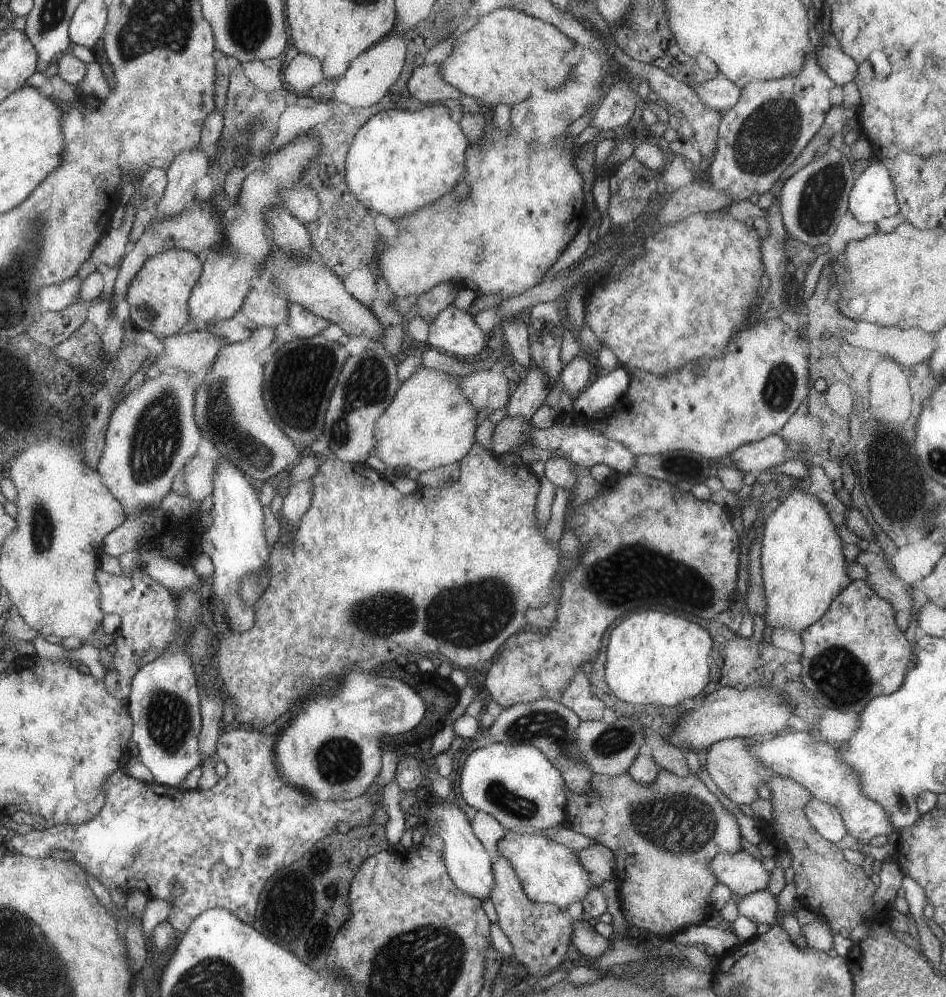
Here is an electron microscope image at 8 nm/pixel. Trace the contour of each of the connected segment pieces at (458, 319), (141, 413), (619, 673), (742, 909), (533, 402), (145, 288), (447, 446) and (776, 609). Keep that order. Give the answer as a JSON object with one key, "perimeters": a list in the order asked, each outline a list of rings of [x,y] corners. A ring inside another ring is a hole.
{"perimeters":[[[[453,305],[443,308],[428,325],[429,334],[425,343],[439,352],[449,352],[466,360],[483,348],[485,336],[473,322],[473,317]]],[[[180,370],[177,374],[162,372],[159,379],[147,377],[113,412],[97,469],[105,486],[123,504],[125,514],[159,507],[161,500],[170,491],[174,475],[197,451],[200,432],[193,419],[193,390],[187,386],[188,375]]],[[[637,612],[611,630],[605,650],[604,679],[620,701],[672,707],[696,697],[709,682],[707,656],[711,635],[699,624],[665,612]]],[[[768,888],[744,894],[737,899],[736,908],[739,915],[743,915],[755,924],[762,922],[771,926],[780,922],[774,891]]],[[[531,366],[525,378],[510,394],[507,405],[503,408],[504,416],[511,416],[511,418],[517,416],[530,422],[548,394],[545,384],[547,384],[545,374],[539,368]]],[[[172,249],[169,251],[160,251],[137,270],[137,277],[133,280],[129,292],[127,292],[127,303],[130,307],[130,320],[136,330],[151,332],[157,338],[165,338],[177,335],[183,325],[188,322],[188,299],[191,288],[197,283],[197,278],[201,274],[201,262],[197,256],[189,250]]],[[[420,365],[397,388],[391,403],[373,422],[375,446],[370,454],[378,458],[385,469],[413,469],[420,474],[457,463],[469,453],[473,445],[475,410],[461,396],[457,378],[457,375]]],[[[793,488],[780,504],[763,521],[762,543],[760,546],[760,575],[765,601],[764,619],[765,626],[771,628],[789,628],[800,636],[801,632],[809,625],[815,624],[828,610],[836,596],[851,582],[843,568],[843,554],[839,536],[833,530],[833,523],[823,503],[810,494],[805,494]]]]}

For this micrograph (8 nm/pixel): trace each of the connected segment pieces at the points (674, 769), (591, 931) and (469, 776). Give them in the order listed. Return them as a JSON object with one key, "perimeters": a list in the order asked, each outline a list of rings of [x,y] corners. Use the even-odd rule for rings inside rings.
{"perimeters":[[[[645,734],[645,746],[649,748],[653,760],[663,766],[667,772],[680,776],[689,776],[689,768],[687,762],[683,757],[682,750],[675,748],[675,746],[666,743],[666,740],[661,736],[651,736],[651,734]]],[[[587,918],[578,921],[571,920],[571,926],[570,945],[573,944],[583,956],[597,958],[603,955],[610,945],[609,938],[599,935]]],[[[487,743],[473,750],[465,761],[459,774],[459,792],[463,800],[476,811],[492,816],[505,830],[514,832],[539,831],[553,828],[565,818],[567,796],[565,796],[564,776],[556,769],[541,750],[529,745]]]]}

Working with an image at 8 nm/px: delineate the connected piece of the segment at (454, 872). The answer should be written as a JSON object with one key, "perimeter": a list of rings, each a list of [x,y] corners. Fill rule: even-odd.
{"perimeter":[[[431,800],[429,812],[427,812],[427,826],[433,834],[435,843],[441,848],[445,868],[457,888],[480,901],[482,898],[488,898],[495,880],[492,860],[485,852],[481,842],[475,838],[464,811],[458,806],[445,802],[445,800]]]}

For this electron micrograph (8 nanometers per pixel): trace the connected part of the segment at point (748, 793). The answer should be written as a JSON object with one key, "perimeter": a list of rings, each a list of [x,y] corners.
{"perimeter":[[[755,735],[751,738],[747,737],[734,737],[733,739],[721,739],[714,742],[706,750],[706,762],[705,768],[711,781],[721,790],[725,796],[741,806],[741,804],[750,804],[753,799],[757,798],[755,788],[765,783],[765,778],[768,776],[759,776],[759,773],[763,773],[764,767],[760,762],[757,762],[748,751],[748,744],[751,741],[762,741],[763,739],[770,739],[772,735]]]}

